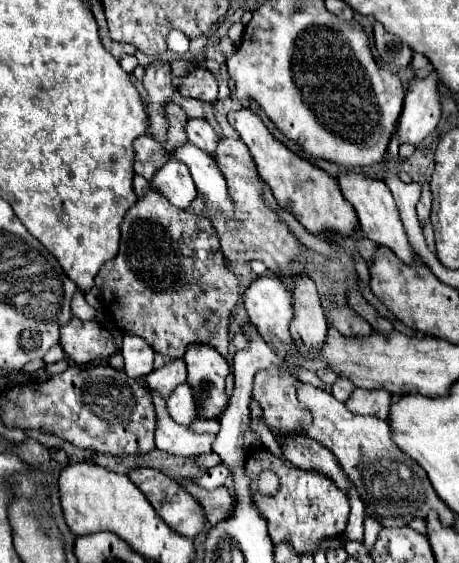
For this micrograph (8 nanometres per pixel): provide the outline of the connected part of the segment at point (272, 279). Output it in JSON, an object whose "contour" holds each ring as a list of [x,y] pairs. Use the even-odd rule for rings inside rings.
{"contour":[[[260,276],[256,282],[250,284],[250,288],[244,292],[244,306],[248,310],[250,322],[258,328],[258,332],[262,334],[262,338],[268,342],[268,346],[272,348],[272,352],[278,358],[288,358],[286,350],[278,350],[276,342],[284,346],[292,344],[292,336],[290,336],[290,322],[294,318],[294,308],[292,308],[292,296],[288,294],[288,290],[284,290],[284,286],[280,286],[280,280],[276,276]]]}

